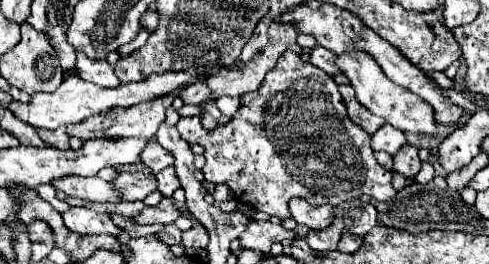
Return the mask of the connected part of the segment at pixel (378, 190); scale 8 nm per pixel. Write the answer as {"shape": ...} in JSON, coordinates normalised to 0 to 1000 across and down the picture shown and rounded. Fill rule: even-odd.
{"shape":[[[583,193],[571,216],[566,246],[542,284],[526,345],[493,367],[493,405],[468,466],[448,473],[436,496],[419,496],[403,443],[370,443],[358,481],[370,527],[387,549],[403,542],[419,564],[419,686],[440,701],[460,693],[472,708],[485,761],[571,830],[591,822],[587,761],[595,746],[616,746],[636,777],[693,777],[738,739],[755,739],[771,761],[791,761],[808,739],[800,701],[804,655],[771,617],[759,564],[759,519],[714,451],[689,314],[665,284],[665,269],[616,231],[599,193]]]}

